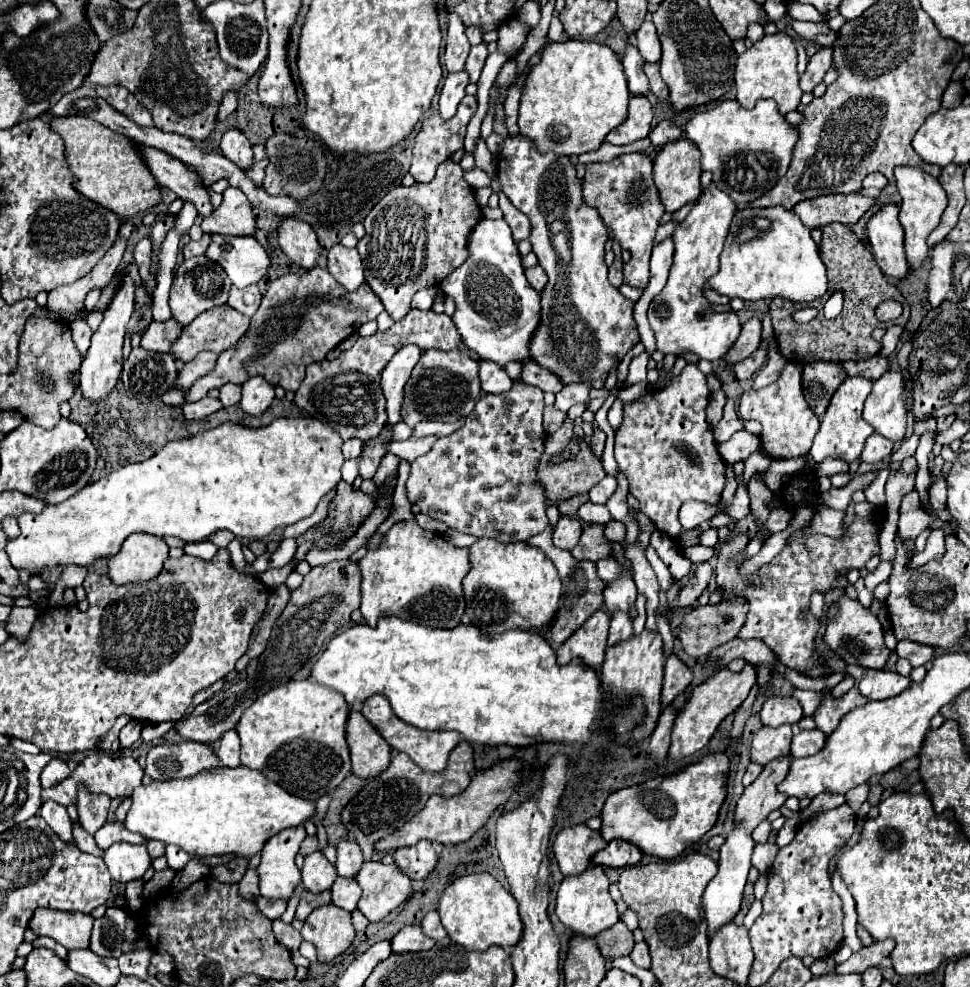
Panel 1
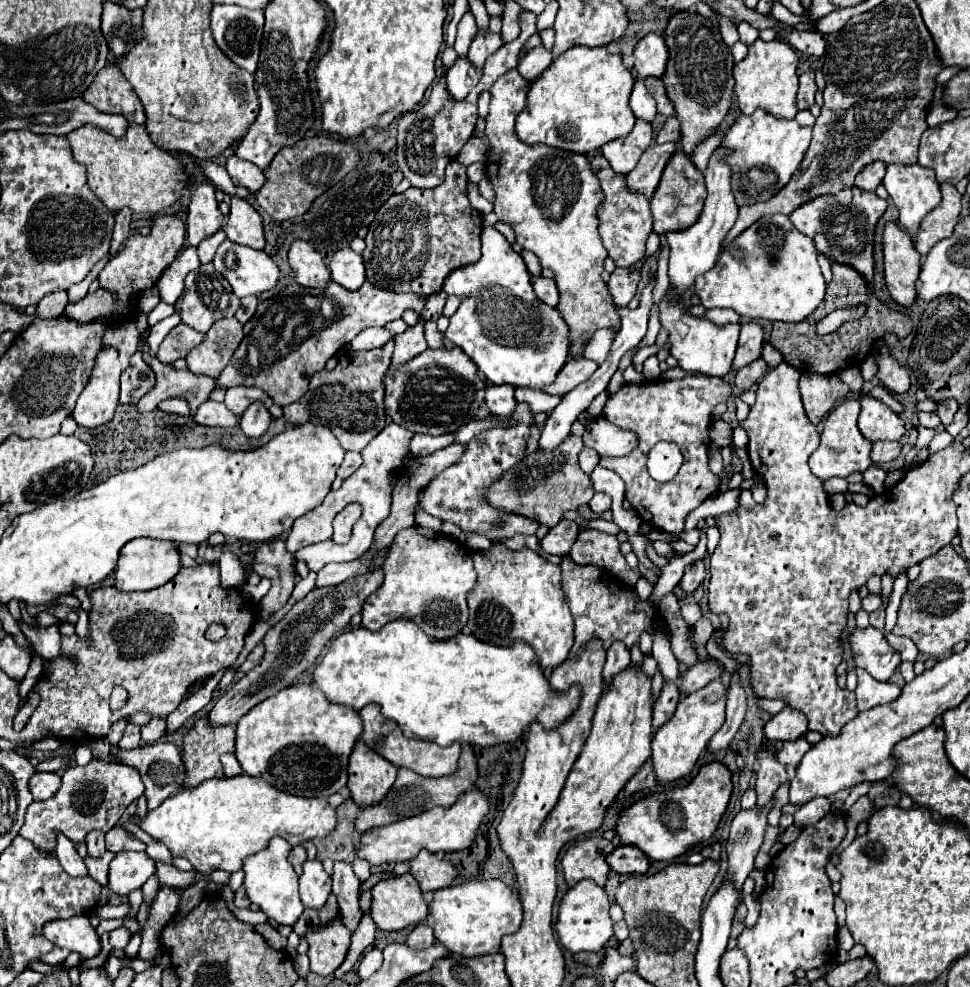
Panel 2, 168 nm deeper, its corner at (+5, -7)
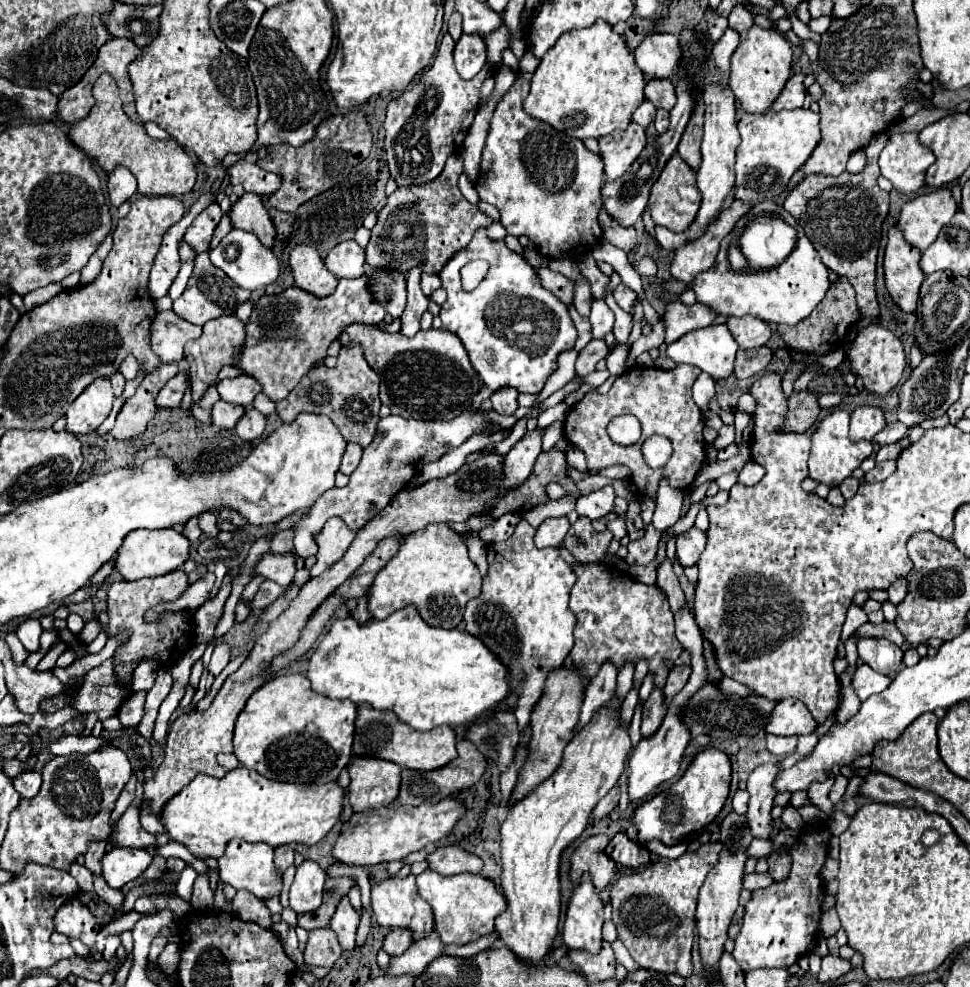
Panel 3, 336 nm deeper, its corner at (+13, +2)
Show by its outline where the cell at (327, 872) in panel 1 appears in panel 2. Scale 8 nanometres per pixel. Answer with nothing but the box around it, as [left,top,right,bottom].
[299,861,331,909]

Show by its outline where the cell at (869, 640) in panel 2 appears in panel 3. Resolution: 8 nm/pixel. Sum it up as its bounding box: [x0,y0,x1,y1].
[857,638,903,678]

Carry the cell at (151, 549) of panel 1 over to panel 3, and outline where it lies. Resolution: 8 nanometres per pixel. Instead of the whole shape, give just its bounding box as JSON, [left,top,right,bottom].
[117,530,191,580]

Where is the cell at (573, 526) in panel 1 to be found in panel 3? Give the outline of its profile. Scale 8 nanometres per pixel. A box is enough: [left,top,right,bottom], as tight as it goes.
[535,518,569,548]

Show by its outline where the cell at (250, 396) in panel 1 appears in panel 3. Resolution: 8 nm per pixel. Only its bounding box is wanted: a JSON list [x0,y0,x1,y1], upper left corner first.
[235,406,265,442]

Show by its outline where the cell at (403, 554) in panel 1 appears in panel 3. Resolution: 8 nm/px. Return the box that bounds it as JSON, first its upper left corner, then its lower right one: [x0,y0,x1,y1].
[369,524,481,628]

